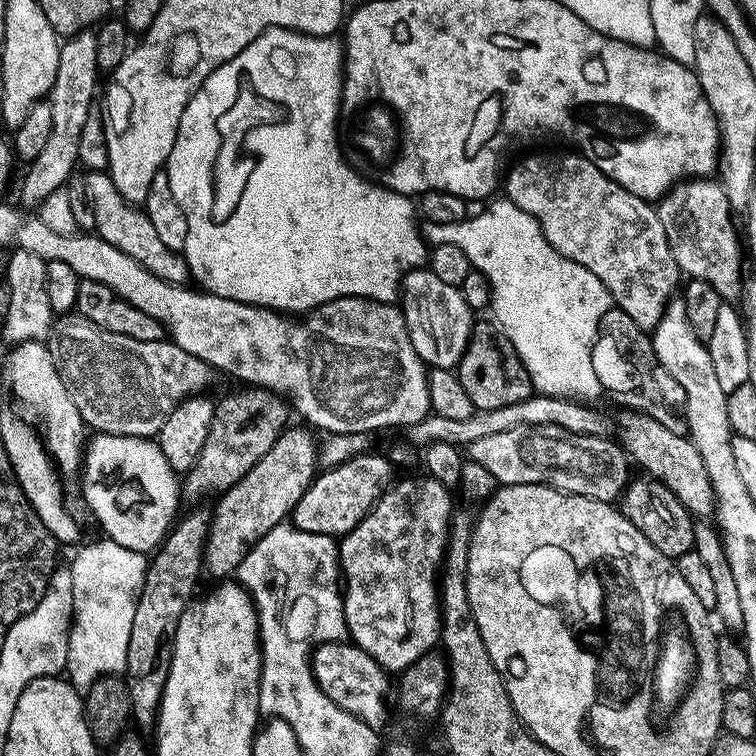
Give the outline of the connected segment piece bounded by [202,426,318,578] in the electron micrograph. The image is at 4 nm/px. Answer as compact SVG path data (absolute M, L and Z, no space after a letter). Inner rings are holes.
M285 427L274 442L274 446L270 446L270 450L266 450L266 454L262 454L258 463L234 487L226 489L217 499L220 501L217 502L216 508L211 509L212 524L208 528L208 537L204 543L204 564L202 567L207 575L209 572L212 576L220 576L216 578L231 577L248 551L267 532L281 527L291 517L294 506L298 506L302 494L306 494L306 490L316 479L318 475L317 437L312 437L313 433L307 427L304 427L305 429L292 427Z

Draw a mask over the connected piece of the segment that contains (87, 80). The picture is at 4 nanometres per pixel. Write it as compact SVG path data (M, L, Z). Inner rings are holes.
M85 30L76 36L69 36L61 43L58 54L58 74L54 78L54 86L50 93L48 105L52 111L54 126L50 126L50 138L38 154L38 158L31 161L28 173L24 176L24 184L36 202L39 202L56 188L67 185L74 169L77 167L78 138L82 138L82 126L86 123L86 114L93 111L92 95L96 92L96 72L98 73L98 46L96 33Z

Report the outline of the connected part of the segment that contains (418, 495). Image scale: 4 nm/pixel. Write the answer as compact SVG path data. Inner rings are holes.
M427 474L417 480L399 480L338 544L348 636L389 674L403 672L437 647L438 577L454 511L449 485Z

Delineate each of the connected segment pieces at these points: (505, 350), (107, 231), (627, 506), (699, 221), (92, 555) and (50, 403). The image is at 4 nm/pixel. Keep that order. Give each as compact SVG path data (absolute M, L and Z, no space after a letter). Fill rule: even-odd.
M477 323L473 327L472 338L458 365L462 390L470 394L473 409L479 411L492 411L498 410L499 407L511 406L522 402L534 392L526 366L518 358L514 346L499 327L489 324Z
M89 171L83 177L83 182L88 206L92 208L94 214L95 235L110 242L110 246L118 246L122 254L130 254L134 262L146 266L146 270L150 270L150 274L158 278L168 280L171 284L184 284L189 279L189 270L183 255L171 252L169 248L162 246L162 238L158 238L154 226L150 226L150 218L139 207L129 204L118 194L107 171Z
M641 475L641 480L629 479L628 487L624 489L618 507L631 524L643 534L662 553L675 558L693 551L696 543L696 524L691 512L682 506L682 502L662 482L653 480L651 476Z
M685 178L660 197L655 210L662 222L662 230L666 230L670 254L674 254L674 262L681 273L693 280L710 282L710 286L718 290L721 301L728 302L735 296L737 299L742 292L742 240L737 225L736 228L732 225L734 209L726 198L724 187L712 178Z
M99 538L94 544L88 544L85 548L80 548L76 552L76 557L70 563L72 573L72 628L68 631L68 667L66 669L67 679L77 692L87 693L91 686L100 676L120 676L126 670L126 658L128 657L128 647L130 646L130 626L134 626L134 610L140 597L140 591L146 578L149 557L138 550L126 550L126 546L118 546L118 542L107 538Z
M24 341L15 345L11 351L12 353L4 360L4 380L12 387L12 396L16 399L15 407L19 415L38 429L42 443L49 457L54 461L55 467L65 477L72 476L75 472L77 475L82 468L86 425L78 414L78 406L70 402L70 394L66 394L66 386L62 386L62 378L58 378L58 370L54 370L54 362L48 353L47 343Z

